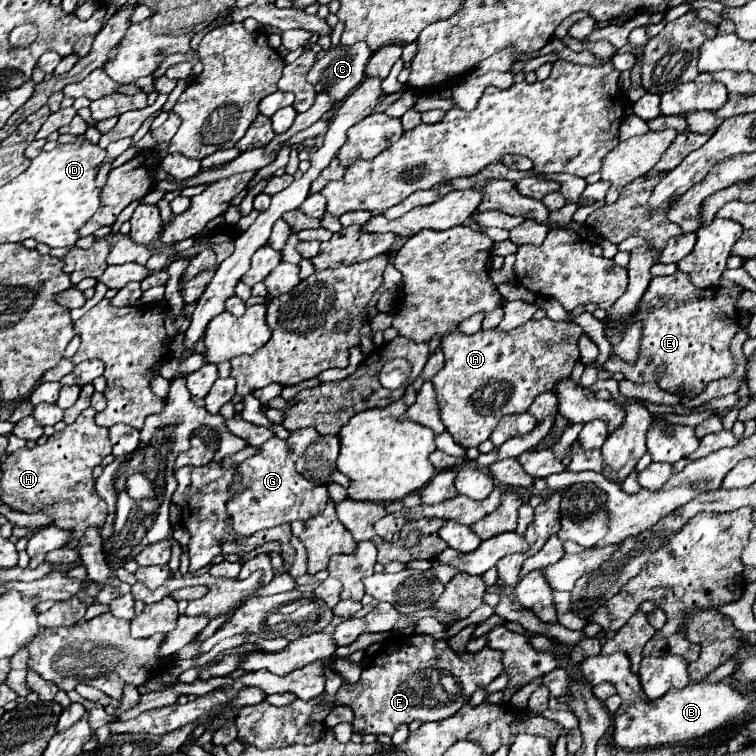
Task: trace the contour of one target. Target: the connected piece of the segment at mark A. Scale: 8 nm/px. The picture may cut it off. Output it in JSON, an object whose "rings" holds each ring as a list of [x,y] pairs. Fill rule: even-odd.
{"rings":[[[550,318],[528,320],[520,328],[510,332],[500,332],[498,328],[478,330],[472,336],[462,334],[458,328],[450,330],[442,338],[442,352],[446,358],[444,368],[432,378],[432,386],[436,390],[436,402],[440,410],[440,418],[446,430],[452,434],[454,442],[472,448],[486,442],[496,428],[498,420],[506,414],[522,414],[530,408],[534,398],[542,392],[554,390],[556,382],[568,378],[572,374],[574,364],[580,360],[578,338],[582,336],[582,328],[572,322],[554,322]]]}

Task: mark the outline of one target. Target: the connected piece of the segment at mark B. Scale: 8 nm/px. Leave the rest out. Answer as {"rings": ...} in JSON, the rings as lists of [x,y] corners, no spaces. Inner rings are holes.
{"rings":[[[616,652],[610,656],[604,656],[604,654],[590,656],[578,668],[582,670],[584,678],[592,686],[600,682],[610,682],[620,694],[622,704],[618,712],[614,714],[614,734],[612,736],[614,736],[614,744],[626,750],[660,748],[666,744],[670,746],[670,744],[678,744],[684,740],[704,736],[728,724],[730,720],[744,716],[744,712],[750,708],[750,700],[726,682],[688,684],[682,692],[670,690],[666,696],[660,698],[660,704],[650,704],[650,700],[642,692],[638,676],[630,672],[630,660],[624,652]]]}

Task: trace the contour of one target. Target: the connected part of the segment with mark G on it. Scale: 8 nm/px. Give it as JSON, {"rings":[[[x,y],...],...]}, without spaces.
{"rings":[[[300,428],[290,434],[288,440],[280,440],[272,436],[266,444],[260,446],[260,454],[248,458],[238,466],[236,480],[232,484],[232,500],[228,502],[228,512],[232,516],[232,526],[238,534],[250,536],[258,530],[280,526],[286,522],[314,518],[320,514],[328,502],[326,486],[318,486],[304,476],[300,476],[294,468],[294,462],[304,454],[306,446],[314,442],[318,432],[314,428]]]}

